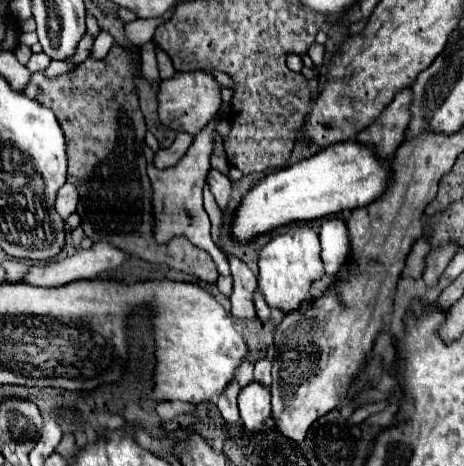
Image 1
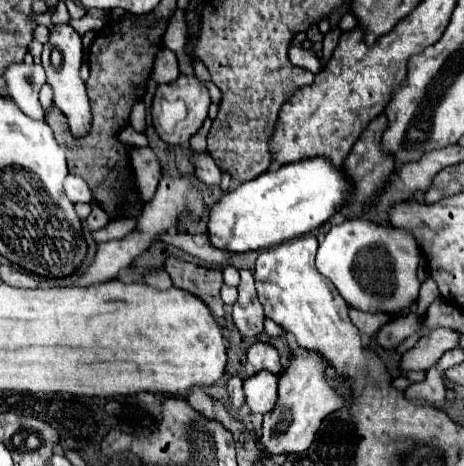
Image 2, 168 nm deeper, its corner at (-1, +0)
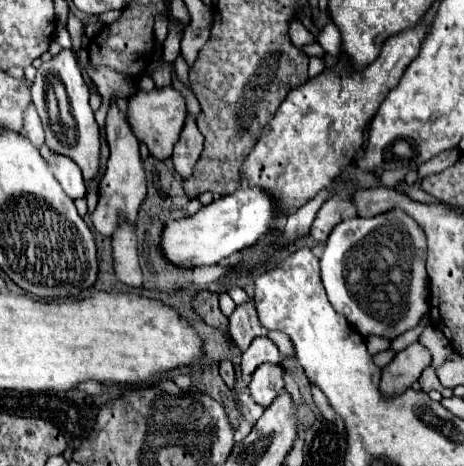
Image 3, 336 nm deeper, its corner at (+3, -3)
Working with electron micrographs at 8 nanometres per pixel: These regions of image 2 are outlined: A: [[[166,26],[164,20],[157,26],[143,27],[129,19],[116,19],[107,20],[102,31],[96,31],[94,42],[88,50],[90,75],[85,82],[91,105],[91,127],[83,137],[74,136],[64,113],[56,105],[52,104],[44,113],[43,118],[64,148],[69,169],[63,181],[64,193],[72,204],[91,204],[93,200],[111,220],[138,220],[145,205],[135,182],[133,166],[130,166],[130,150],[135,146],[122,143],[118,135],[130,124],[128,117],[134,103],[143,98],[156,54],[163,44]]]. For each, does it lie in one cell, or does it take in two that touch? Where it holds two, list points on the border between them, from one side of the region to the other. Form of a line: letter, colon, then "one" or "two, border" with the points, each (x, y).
A: two, border (69, 174), (79, 176), (86, 183), (92, 199)

